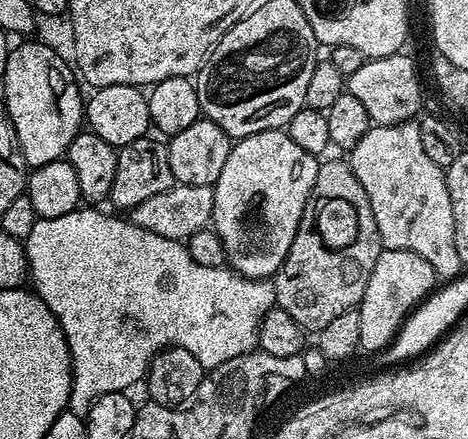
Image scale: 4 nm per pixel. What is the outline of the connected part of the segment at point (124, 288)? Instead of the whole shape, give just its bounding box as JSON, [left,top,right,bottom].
[23,205,277,416]

